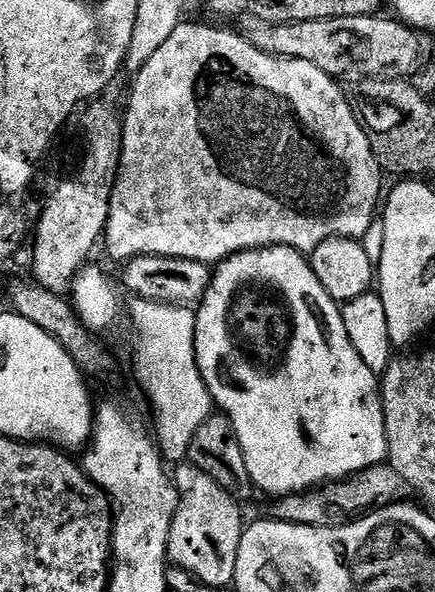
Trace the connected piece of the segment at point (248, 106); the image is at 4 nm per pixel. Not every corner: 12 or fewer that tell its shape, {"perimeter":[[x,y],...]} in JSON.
{"perimeter":[[181,21],[135,71],[103,249],[363,239],[341,83]]}

